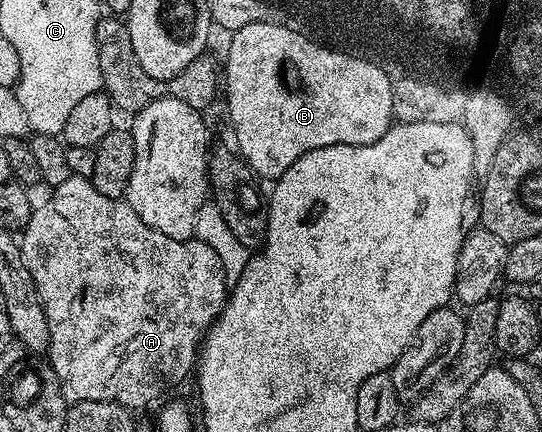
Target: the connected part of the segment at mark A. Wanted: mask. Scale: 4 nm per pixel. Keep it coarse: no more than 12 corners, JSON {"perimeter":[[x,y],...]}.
{"perimeter":[[71,174],[20,233],[67,404],[195,370],[220,257]]}

